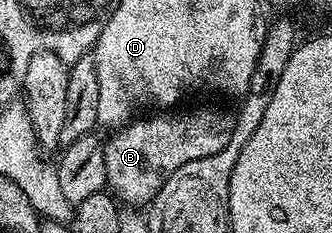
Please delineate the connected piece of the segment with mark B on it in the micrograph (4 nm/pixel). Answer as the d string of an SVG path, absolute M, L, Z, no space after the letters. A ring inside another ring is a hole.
M197 107L194 111L177 113L149 113L146 119L134 118L124 129L112 132L110 139L104 140L105 145L105 182L108 190L122 204L133 209L141 209L152 204L154 197L163 189L165 182L175 173L175 169L183 169L187 161L199 161L199 157L211 157L211 153L219 153L227 141L231 141L231 133L237 120L234 112L216 111L213 107Z

